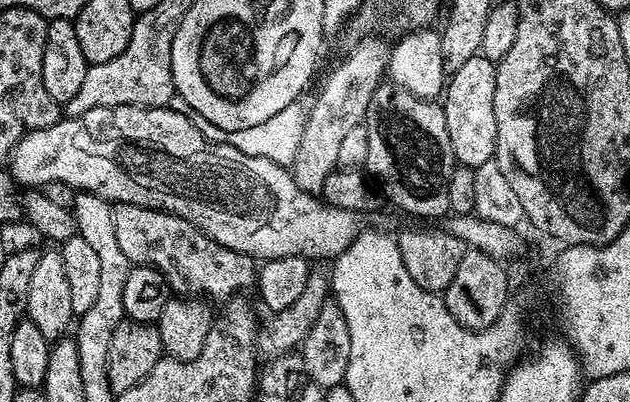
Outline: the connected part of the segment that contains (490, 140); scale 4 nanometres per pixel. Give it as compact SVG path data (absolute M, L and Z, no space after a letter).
M479 55L466 59L447 78L442 94L446 115L446 131L450 135L450 147L457 162L478 166L493 160L496 155L496 120L494 119L494 91L496 90L497 62Z

